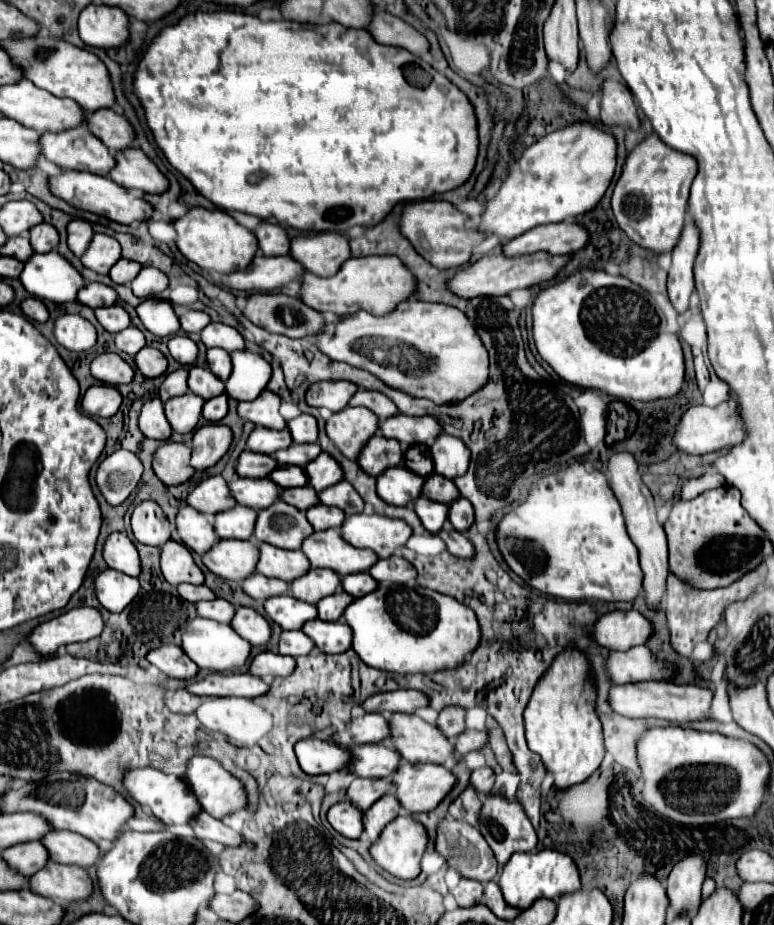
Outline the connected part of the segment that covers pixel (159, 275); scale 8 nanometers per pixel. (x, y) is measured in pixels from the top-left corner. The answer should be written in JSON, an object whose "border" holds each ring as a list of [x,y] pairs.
{"border":[[[143,267],[141,273],[131,281],[131,289],[137,297],[153,297],[161,291],[165,291],[169,285],[169,279],[163,271],[155,269],[155,267]]]}

